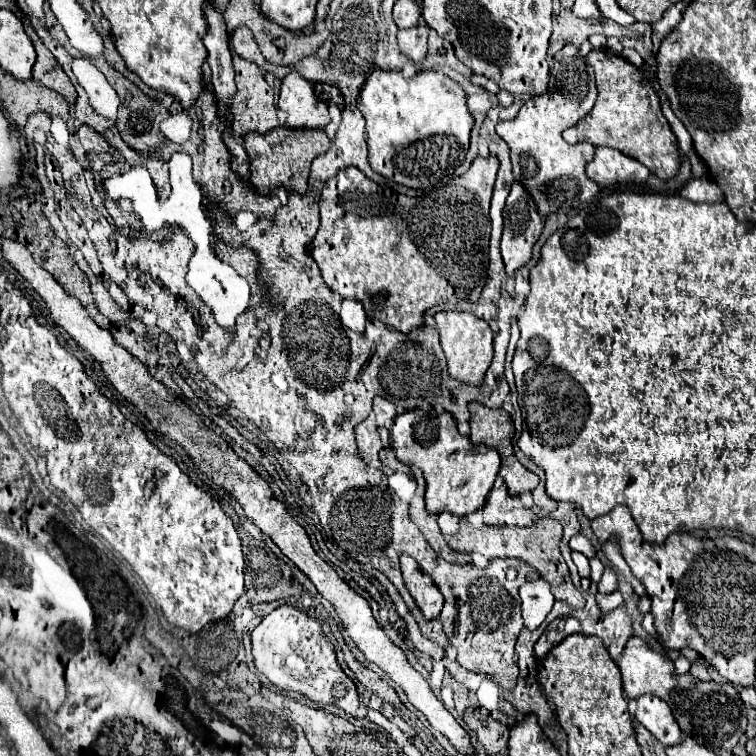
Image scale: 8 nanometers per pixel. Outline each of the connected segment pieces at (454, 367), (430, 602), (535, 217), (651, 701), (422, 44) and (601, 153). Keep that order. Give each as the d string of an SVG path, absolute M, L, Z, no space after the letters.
M446 310L434 314L438 332L440 332L440 344L448 360L448 372L454 380L478 386L484 380L484 374L492 360L492 330L486 322L480 318L474 318L472 312L456 312Z
M406 554L400 556L400 568L402 568L404 584L406 584L408 592L412 594L412 598L416 600L422 614L428 620L438 618L442 612L442 606L444 606L444 598L442 598L442 592L438 590L438 586L432 582L432 578L428 574L424 574L418 568L416 560Z
M514 182L504 206L504 232L500 246L508 276L514 276L524 264L528 264L542 228L544 220L534 202L530 202L522 184Z
M650 694L638 698L634 718L646 730L650 730L664 746L674 746L682 740L682 730L680 730L678 722L674 722L670 708L660 698L654 698Z
M414 26L414 28L398 32L398 46L402 54L408 56L414 64L420 64L426 56L426 50L428 50L426 36L428 36L426 26Z
M596 148L594 158L586 164L586 174L600 186L610 186L616 182L646 182L650 170L620 150Z

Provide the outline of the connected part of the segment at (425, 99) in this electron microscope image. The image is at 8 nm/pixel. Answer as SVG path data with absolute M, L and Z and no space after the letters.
M374 70L360 96L358 96L358 110L366 118L366 134L368 134L368 158L374 172L386 176L408 188L428 188L444 178L452 176L454 170L462 164L468 152L468 136L474 124L466 108L466 94L464 90L446 74L428 70L416 72L410 78L404 78L402 72L386 72Z

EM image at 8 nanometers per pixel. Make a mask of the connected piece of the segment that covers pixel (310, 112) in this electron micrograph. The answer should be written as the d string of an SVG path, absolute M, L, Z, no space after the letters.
M298 72L282 80L278 108L286 112L288 128L324 128L330 124L328 106L314 96L314 88Z

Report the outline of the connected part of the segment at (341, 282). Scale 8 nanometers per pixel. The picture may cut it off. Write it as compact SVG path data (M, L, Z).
M476 156L472 166L468 168L468 172L464 172L462 176L454 178L448 186L432 192L432 194L424 194L424 196L416 196L416 198L408 198L402 194L392 192L388 186L380 186L376 182L372 182L370 178L366 178L358 168L350 166L342 172L338 172L334 178L330 178L322 190L320 196L320 230L314 236L312 242L312 256L320 266L322 278L328 284L328 288L332 288L334 292L342 294L344 298L354 298L360 300L364 304L364 310L368 314L368 318L372 320L382 320L384 324L392 326L398 332L410 332L414 326L418 326L418 320L422 318L426 308L432 306L440 306L450 302L452 298L456 300L468 300L468 302L478 302L480 292L486 284L488 278L488 258L486 258L486 250L490 246L490 198L492 198L492 188L494 188L494 180L496 180L496 172L498 172L498 158L496 156Z

